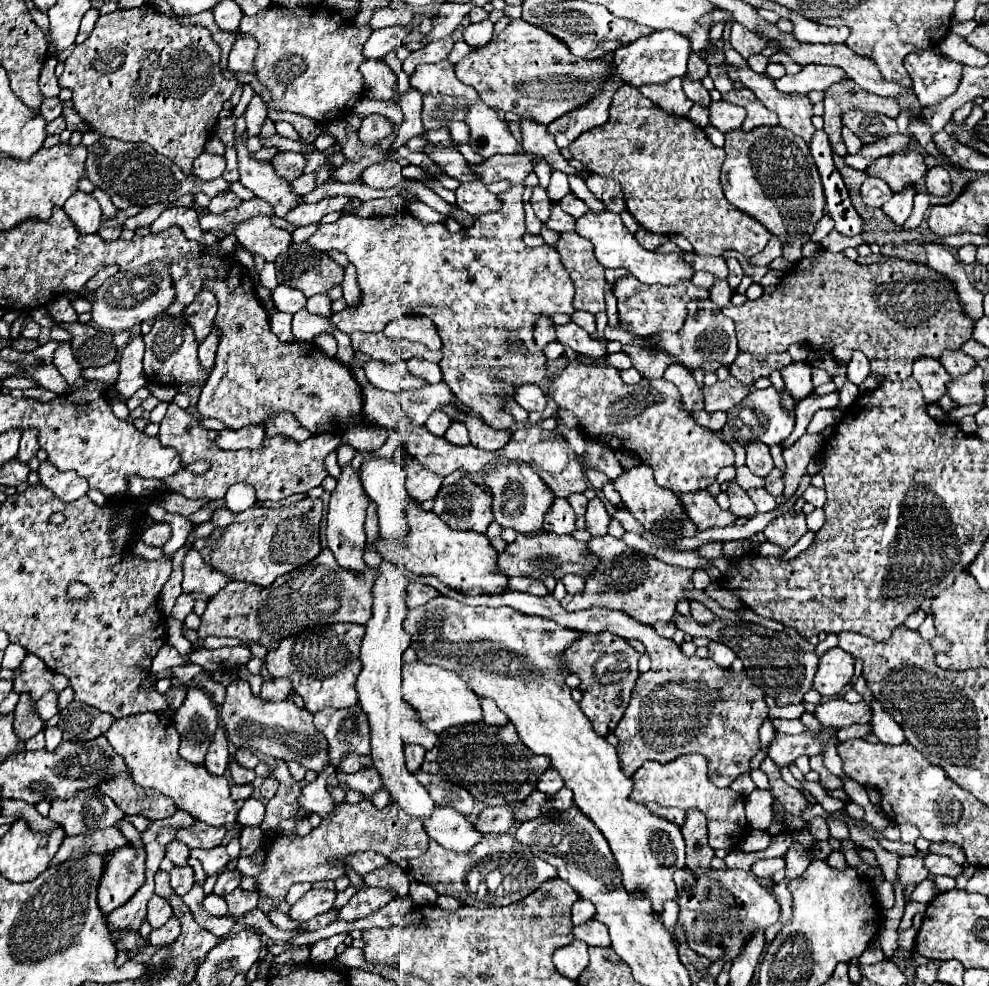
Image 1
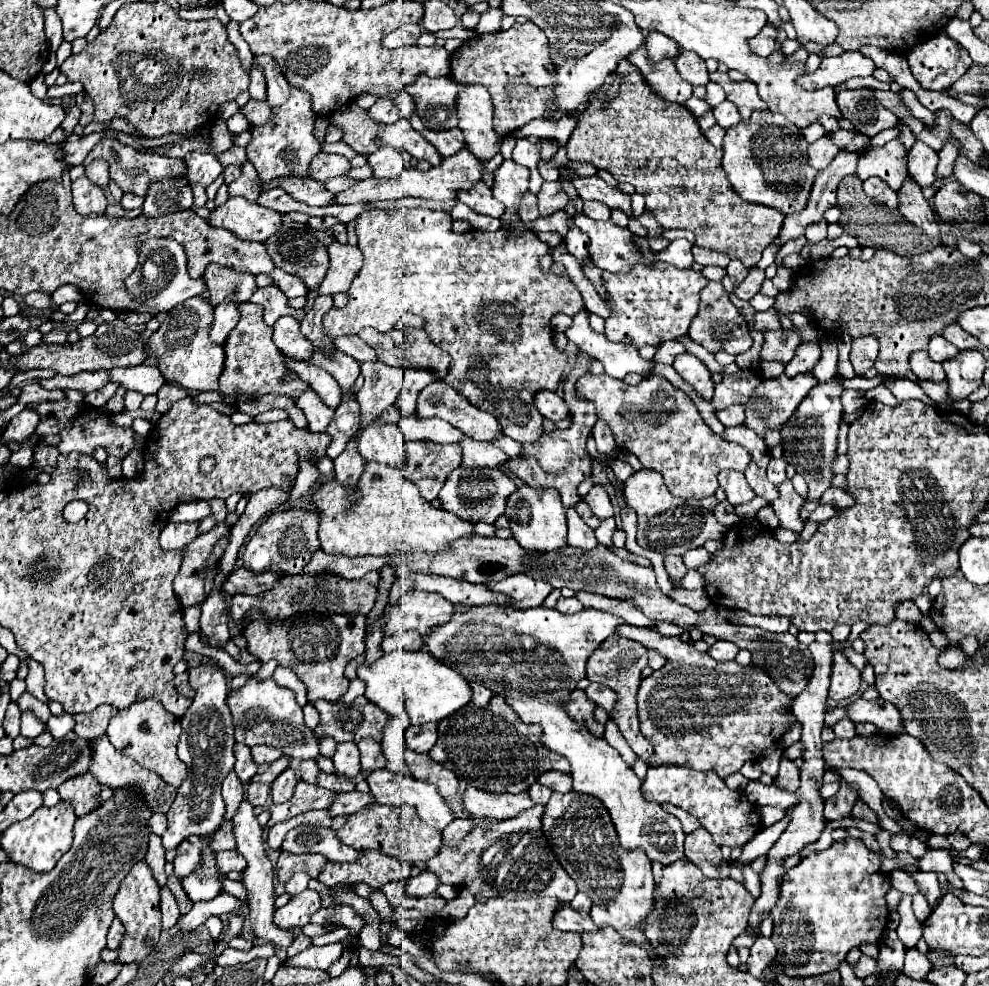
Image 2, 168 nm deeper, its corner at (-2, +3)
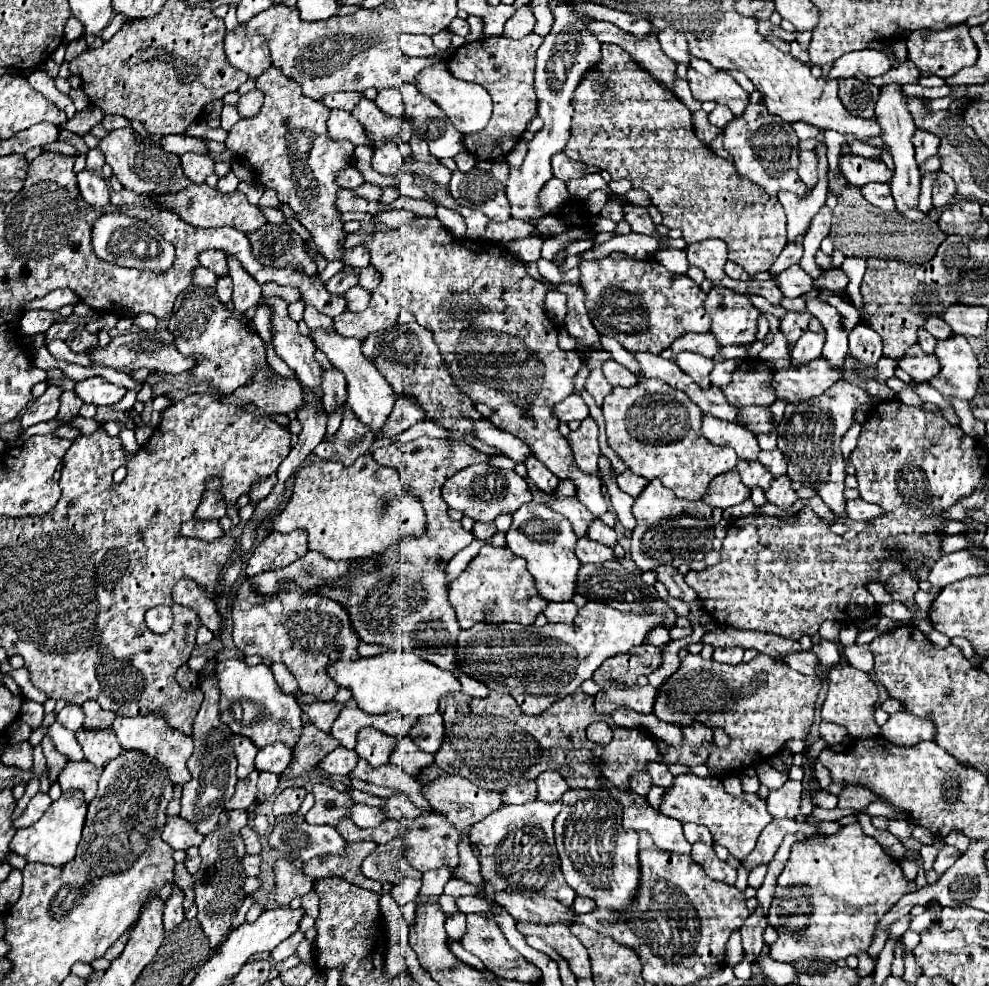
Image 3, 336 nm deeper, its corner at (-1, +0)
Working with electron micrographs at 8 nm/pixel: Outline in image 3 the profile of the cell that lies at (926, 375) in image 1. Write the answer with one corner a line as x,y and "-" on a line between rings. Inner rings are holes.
918,344
910,346
906,350
906,354
902,356
900,364
898,364
902,370
906,370
914,380
918,382
924,382
924,380
932,380
936,374
938,374
938,360
936,356
928,356
922,352
922,348
918,348

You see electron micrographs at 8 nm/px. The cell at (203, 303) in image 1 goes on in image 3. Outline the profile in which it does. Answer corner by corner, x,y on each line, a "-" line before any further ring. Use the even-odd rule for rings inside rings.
206,250
200,254
200,266
210,268
212,272
216,272
216,276
228,276
228,264
226,264
226,256
220,250

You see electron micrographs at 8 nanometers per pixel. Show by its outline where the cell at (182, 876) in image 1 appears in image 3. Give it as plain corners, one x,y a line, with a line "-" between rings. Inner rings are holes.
228,810
220,816
218,828
208,836
204,836
204,842
198,846
202,864
200,870
194,874
194,896
196,896
194,902
198,906
196,918
202,924
212,948
218,946
218,942
222,940
222,936
230,926
230,918
246,898
242,890
246,874
240,864
240,858
244,856
244,842
240,838
240,828
246,826
246,822
248,822
246,810

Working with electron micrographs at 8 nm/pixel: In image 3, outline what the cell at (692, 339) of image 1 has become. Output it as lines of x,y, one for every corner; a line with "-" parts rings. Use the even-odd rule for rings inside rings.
714,286
706,296
706,314
712,318
710,332
720,346
746,346
756,340
758,310
742,294

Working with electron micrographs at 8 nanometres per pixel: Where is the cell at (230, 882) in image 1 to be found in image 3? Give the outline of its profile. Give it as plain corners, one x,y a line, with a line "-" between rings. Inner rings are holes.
352,804
352,806
350,806
350,818
352,818
354,824
360,826
360,828
374,828
374,826
378,826
386,816
384,816
378,808
372,808
372,806
366,806
366,804

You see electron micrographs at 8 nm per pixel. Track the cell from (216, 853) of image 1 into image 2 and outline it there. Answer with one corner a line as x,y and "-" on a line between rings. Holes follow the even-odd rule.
219,851
217,861
219,861
219,869
223,869
223,873
245,871
245,867
247,867
245,857
239,855
237,851

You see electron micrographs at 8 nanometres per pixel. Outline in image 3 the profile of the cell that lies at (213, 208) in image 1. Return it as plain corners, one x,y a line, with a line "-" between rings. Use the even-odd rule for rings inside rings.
230,172
228,176
220,178
220,182
218,182
218,192
220,192
220,194
232,194
232,192
236,190
238,182
240,182
240,180

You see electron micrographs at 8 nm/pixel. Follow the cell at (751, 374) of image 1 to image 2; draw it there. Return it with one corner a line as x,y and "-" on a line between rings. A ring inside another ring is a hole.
783,327
775,329
775,331
767,331
765,343
761,349
761,357
787,363
787,361
791,361
799,343
801,343
801,335
797,333
795,327
791,331
785,331

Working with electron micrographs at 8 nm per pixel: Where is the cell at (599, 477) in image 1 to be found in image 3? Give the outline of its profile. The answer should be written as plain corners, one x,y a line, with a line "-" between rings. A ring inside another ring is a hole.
593,369
587,378
585,388
592,395
599,407
603,405
603,399
608,395
613,386
606,380
602,369

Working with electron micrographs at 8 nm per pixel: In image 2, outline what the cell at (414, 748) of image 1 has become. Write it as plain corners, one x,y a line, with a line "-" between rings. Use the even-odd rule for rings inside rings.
437,723
427,725
409,725
407,727
407,745
417,753
429,753
437,741

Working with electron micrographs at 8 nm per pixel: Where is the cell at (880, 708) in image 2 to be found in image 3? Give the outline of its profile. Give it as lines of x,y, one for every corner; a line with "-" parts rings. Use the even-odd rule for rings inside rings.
894,712
886,724
880,726
880,736
898,746
912,746
922,740
934,740
934,734
936,730
930,720
912,716
908,712

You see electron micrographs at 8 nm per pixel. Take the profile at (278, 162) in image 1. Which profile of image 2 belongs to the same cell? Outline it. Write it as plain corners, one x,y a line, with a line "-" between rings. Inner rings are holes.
319,153
315,161
311,161
311,179
327,181
331,177
347,175
351,169
351,163
343,155
331,155
331,153

